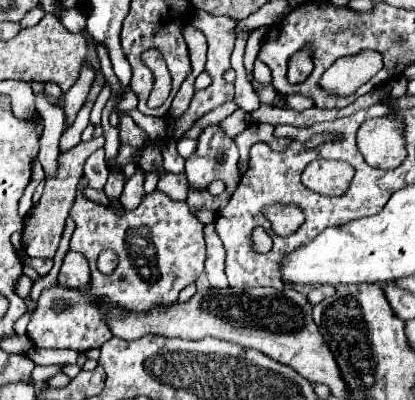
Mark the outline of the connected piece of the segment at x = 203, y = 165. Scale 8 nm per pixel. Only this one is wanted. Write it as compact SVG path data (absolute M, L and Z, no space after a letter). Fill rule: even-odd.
M208 125L206 129L202 129L202 133L198 137L196 153L186 159L186 177L188 177L190 185L196 189L206 189L210 181L222 179L226 191L232 195L238 186L238 181L240 181L236 163L238 163L238 147L236 147L234 139L226 137L224 129L220 125Z

